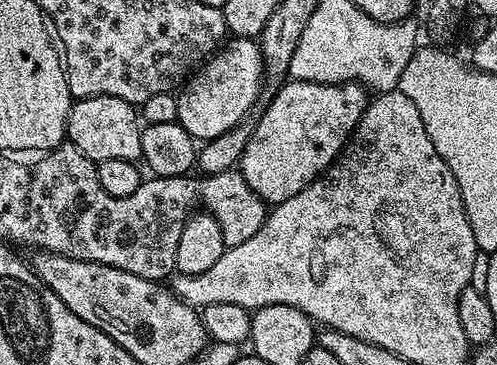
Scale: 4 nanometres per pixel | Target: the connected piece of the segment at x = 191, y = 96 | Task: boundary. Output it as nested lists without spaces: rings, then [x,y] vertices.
[[[232,38],[230,42],[216,50],[215,54],[182,84],[178,92],[178,126],[184,127],[196,141],[221,137],[221,133],[244,122],[259,95],[259,86],[264,86],[263,54],[258,42],[237,38]]]

